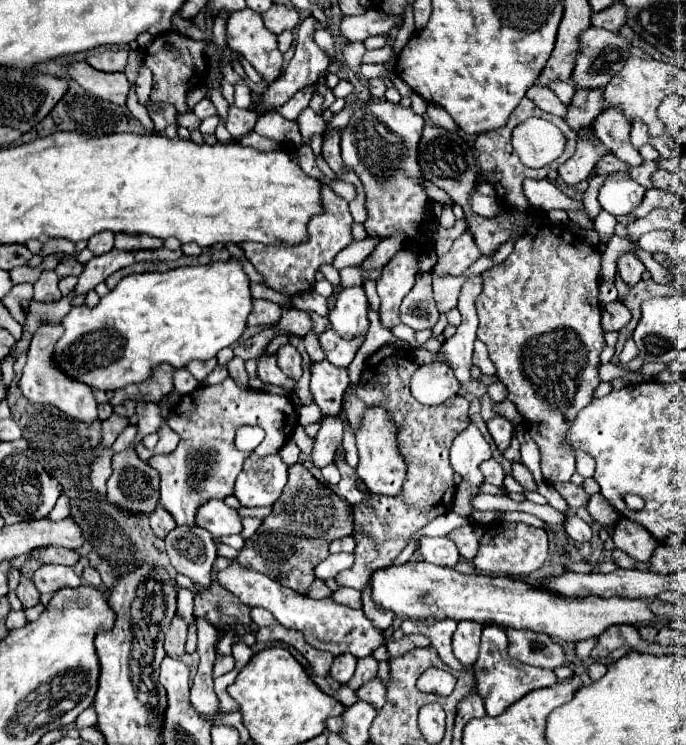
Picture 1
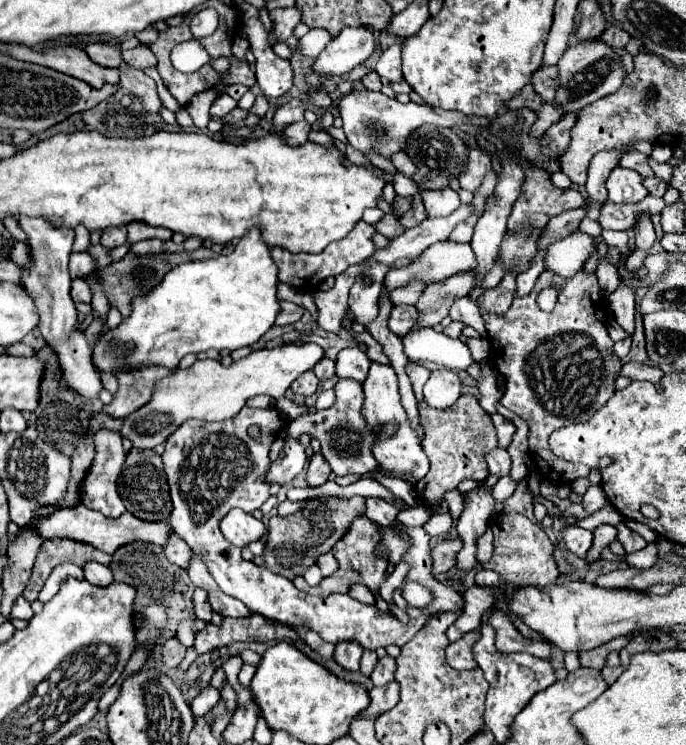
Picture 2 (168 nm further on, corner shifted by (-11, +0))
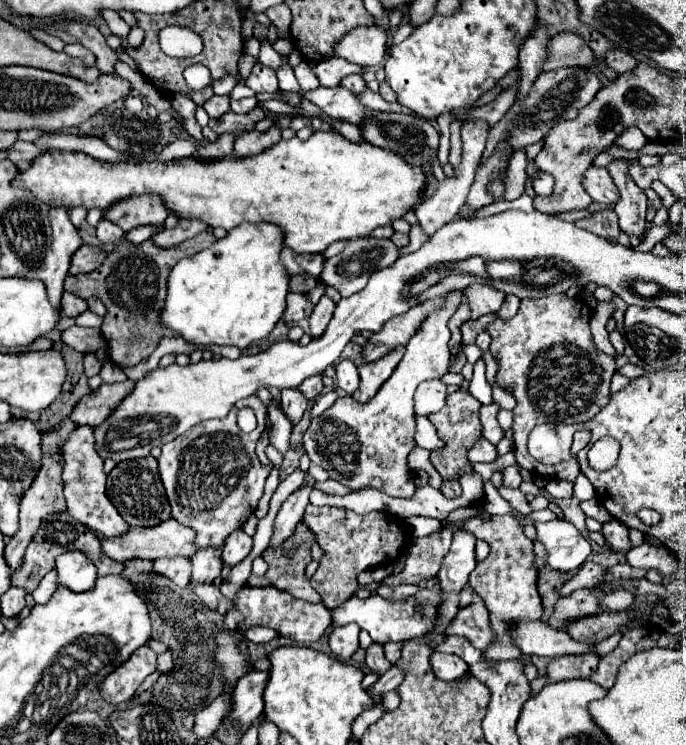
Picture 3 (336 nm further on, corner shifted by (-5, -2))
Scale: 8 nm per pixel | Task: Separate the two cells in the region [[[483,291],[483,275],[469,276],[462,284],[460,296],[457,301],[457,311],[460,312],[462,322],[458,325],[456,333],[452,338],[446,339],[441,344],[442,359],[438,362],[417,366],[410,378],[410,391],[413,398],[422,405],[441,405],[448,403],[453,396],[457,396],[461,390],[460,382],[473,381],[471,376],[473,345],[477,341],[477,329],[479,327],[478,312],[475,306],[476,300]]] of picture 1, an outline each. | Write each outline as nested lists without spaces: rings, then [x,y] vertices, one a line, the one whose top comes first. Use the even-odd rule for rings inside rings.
[[[483,275],[469,276],[462,284],[457,301],[457,311],[460,312],[462,322],[458,325],[452,338],[441,344],[442,359],[453,369],[460,382],[473,381],[471,376],[473,345],[477,341],[479,327],[476,300],[483,291]]]
[[[444,360],[417,366],[411,375],[409,387],[413,398],[429,406],[448,403],[462,389],[460,380]]]

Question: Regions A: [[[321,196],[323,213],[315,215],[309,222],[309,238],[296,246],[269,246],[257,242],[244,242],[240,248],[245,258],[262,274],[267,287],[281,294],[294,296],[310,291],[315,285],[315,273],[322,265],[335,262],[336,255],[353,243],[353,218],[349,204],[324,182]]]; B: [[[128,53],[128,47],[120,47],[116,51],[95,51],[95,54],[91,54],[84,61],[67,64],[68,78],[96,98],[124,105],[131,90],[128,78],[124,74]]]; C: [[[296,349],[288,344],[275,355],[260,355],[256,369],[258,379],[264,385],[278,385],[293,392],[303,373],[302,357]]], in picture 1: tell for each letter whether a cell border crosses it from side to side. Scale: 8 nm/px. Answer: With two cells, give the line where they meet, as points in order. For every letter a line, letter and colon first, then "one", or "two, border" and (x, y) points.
A: one
B: two, border (84, 60), (98, 70), (109, 72), (121, 70), (123, 72)
C: two, border (275, 355), (277, 366), (295, 382)

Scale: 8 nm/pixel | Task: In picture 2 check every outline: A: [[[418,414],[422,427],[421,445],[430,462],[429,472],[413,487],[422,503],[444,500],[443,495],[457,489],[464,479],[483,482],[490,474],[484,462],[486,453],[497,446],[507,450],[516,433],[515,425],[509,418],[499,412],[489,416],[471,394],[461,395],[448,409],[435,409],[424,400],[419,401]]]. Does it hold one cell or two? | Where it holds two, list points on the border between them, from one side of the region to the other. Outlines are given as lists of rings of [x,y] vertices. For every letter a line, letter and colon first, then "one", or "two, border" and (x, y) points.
A: two, border (491, 416), (490, 419), (495, 429), (498, 445)

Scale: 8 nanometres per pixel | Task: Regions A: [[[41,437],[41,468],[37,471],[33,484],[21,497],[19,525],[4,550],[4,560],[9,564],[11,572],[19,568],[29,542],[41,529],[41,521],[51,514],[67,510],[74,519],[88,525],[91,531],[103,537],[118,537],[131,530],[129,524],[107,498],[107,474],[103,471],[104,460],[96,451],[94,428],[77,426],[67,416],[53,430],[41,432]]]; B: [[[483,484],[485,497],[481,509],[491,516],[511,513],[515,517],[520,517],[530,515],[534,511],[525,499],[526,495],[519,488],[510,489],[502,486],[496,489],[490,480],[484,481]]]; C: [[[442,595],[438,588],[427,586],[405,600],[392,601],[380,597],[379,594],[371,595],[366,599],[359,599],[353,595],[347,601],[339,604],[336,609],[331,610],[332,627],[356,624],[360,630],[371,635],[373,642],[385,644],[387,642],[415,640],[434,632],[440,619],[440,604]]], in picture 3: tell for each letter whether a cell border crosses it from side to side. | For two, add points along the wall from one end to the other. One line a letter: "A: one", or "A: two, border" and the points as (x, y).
A: two, border (78, 426), (66, 437), (59, 447), (62, 460), (60, 472), (62, 497), (66, 509)
B: two, border (498, 489), (498, 492), (516, 510), (524, 515)
C: one

